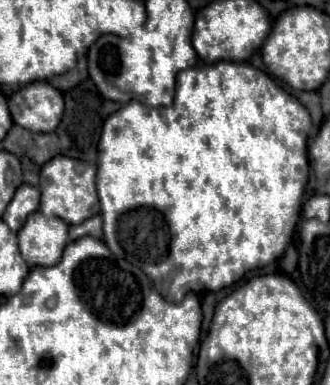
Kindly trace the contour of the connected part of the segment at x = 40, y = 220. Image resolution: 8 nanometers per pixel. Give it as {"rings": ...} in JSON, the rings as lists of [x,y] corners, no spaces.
{"rings":[[[41,211],[31,213],[19,229],[19,251],[29,267],[55,265],[69,241],[69,225],[59,217],[45,217]]]}

